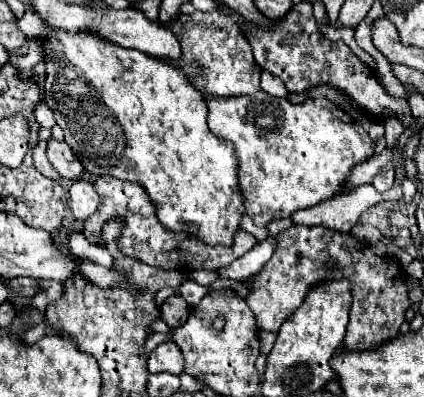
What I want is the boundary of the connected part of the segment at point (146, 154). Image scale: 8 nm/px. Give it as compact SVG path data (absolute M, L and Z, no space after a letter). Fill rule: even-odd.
M44 23L44 25L48 31L48 37L44 37L40 41L42 53L44 53L44 65L48 69L46 81L44 81L44 103L52 109L56 123L64 129L66 143L78 155L84 169L90 175L112 175L118 179L136 181L136 183L144 185L144 189L148 191L148 195L156 203L156 215L164 227L168 227L172 231L194 233L194 235L198 235L198 239L202 239L208 245L216 245L216 243L218 245L230 245L236 229L240 227L240 217L244 213L244 199L240 197L238 179L236 179L236 157L232 155L232 145L224 143L224 139L220 139L218 135L214 135L210 131L208 121L206 121L206 115L208 115L206 101L200 95L200 91L196 91L196 87L192 87L192 83L188 83L188 77L184 75L184 71L174 69L166 61L160 61L160 59L156 59L144 51L116 47L116 43L108 43L108 39L100 39L100 35L92 35L90 31L68 35L68 31L52 31L52 27L48 27L48 23Z

